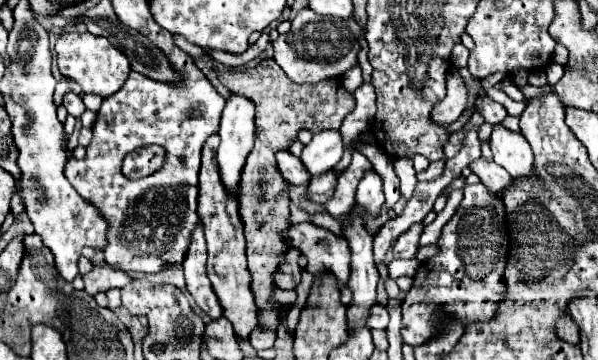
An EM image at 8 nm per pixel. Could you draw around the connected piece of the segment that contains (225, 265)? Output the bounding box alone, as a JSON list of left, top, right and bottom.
[198,134,258,338]

